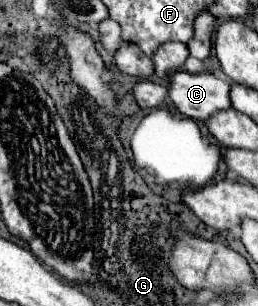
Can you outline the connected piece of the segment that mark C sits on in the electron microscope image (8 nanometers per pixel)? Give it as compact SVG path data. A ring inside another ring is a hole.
M173 72L169 76L169 98L183 116L193 120L207 120L211 114L231 108L229 82L207 72Z

